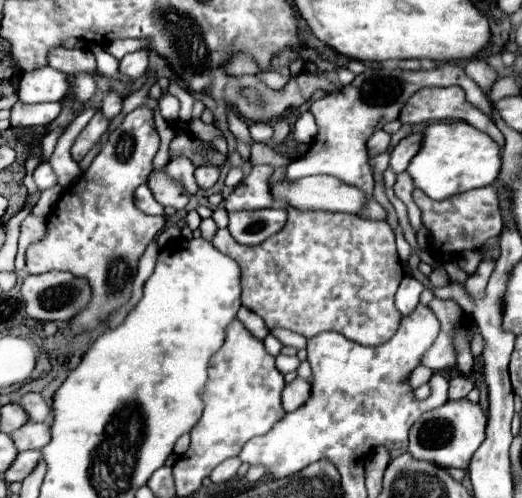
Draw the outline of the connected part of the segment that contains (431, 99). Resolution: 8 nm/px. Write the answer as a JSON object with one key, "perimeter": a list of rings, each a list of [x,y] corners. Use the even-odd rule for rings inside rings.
{"perimeter":[[[436,86],[434,88],[424,88],[424,90],[416,92],[406,102],[406,106],[400,112],[400,122],[402,124],[420,124],[420,122],[436,122],[436,120],[464,120],[464,122],[472,124],[474,128],[478,128],[478,130],[486,132],[488,136],[492,136],[500,146],[504,144],[502,132],[496,128],[496,124],[484,112],[478,112],[478,108],[474,108],[464,98],[462,88],[456,88],[456,86],[448,86],[448,88],[436,88]]]}

